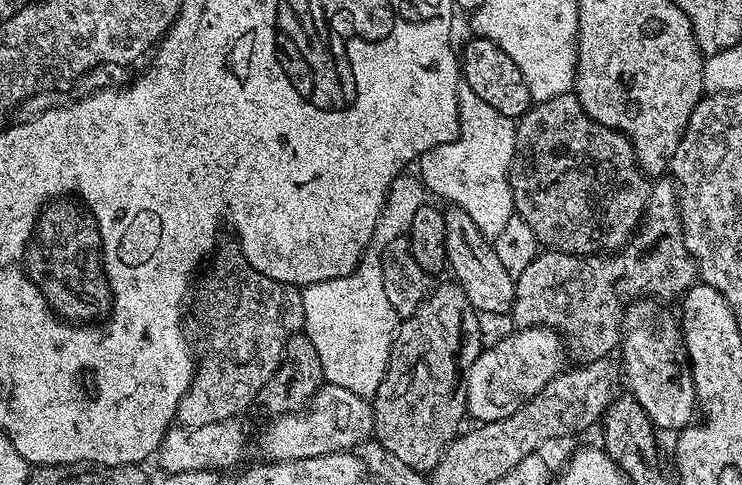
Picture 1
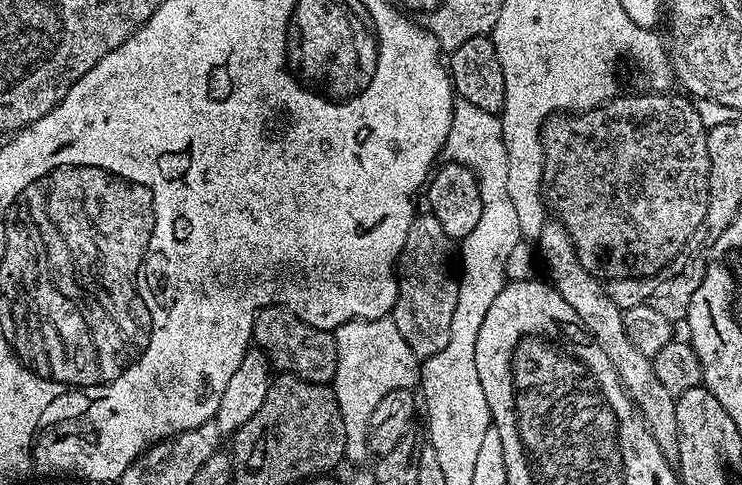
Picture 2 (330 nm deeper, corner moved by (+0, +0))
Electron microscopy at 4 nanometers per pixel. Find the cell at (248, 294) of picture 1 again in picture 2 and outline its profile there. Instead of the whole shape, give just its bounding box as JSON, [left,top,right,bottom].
[252,306,338,385]

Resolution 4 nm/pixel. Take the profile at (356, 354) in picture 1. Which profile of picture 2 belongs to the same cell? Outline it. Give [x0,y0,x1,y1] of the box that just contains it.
[330,318,421,464]

